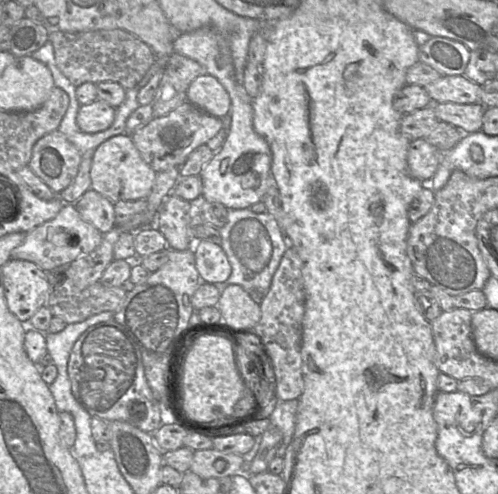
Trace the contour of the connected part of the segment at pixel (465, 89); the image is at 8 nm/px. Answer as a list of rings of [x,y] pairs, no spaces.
[[[441,76],[424,86],[432,103],[478,103],[482,86],[469,80],[466,76]]]

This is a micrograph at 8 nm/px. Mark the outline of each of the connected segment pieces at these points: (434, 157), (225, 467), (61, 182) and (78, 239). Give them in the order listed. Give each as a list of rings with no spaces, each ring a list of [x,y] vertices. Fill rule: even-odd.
[[[424,138],[411,141],[407,154],[410,175],[423,183],[429,183],[439,167],[441,157],[441,152]]]
[[[214,448],[196,450],[189,468],[202,478],[232,477],[245,470],[242,455],[225,453]]]
[[[59,130],[46,134],[33,147],[30,169],[59,195],[75,179],[82,154]]]
[[[64,204],[51,220],[25,234],[24,241],[11,252],[11,259],[26,260],[47,272],[67,266],[82,255],[92,252],[101,242],[103,234],[93,225],[81,219],[74,204]]]

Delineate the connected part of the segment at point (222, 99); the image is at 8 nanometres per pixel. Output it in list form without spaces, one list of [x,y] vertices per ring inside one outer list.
[[[209,74],[196,77],[187,90],[187,100],[210,115],[230,114],[231,100],[221,83]]]

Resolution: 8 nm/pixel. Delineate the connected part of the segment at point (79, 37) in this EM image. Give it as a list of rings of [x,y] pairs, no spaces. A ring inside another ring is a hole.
[[[121,29],[82,32],[55,31],[49,34],[58,68],[76,87],[86,82],[119,83],[124,89],[135,87],[155,62],[151,48],[134,34]]]

